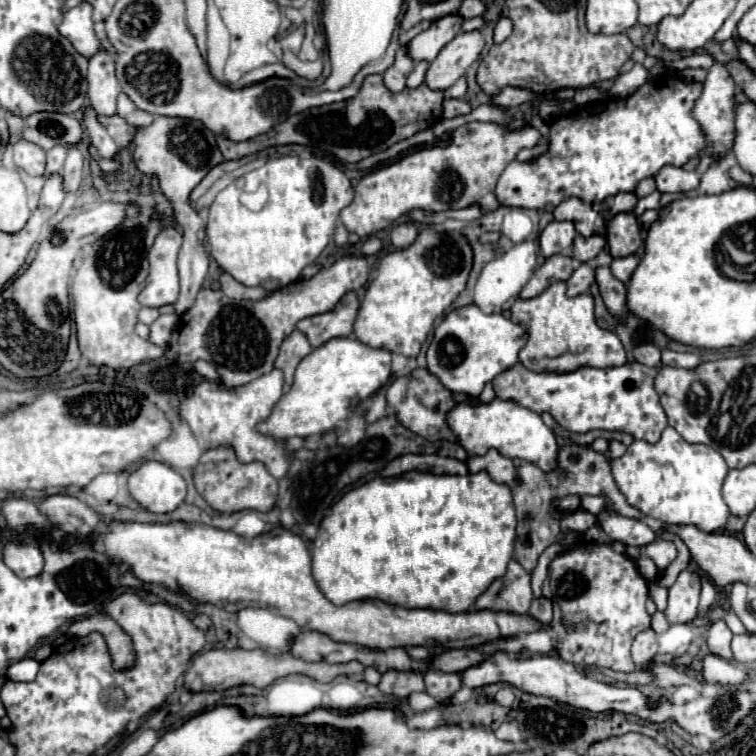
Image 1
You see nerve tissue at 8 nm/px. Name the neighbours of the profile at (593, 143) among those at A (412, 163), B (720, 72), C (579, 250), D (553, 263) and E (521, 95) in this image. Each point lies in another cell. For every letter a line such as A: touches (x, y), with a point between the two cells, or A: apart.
A: touches (497, 182)
B: touches (697, 120)
C: apart
D: apart
E: apart

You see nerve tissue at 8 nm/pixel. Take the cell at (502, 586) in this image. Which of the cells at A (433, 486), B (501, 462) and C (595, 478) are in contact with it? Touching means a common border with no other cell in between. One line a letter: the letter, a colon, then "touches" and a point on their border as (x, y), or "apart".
A: touches (492, 581)
B: apart
C: touches (521, 565)

